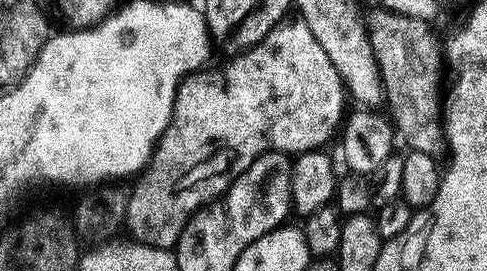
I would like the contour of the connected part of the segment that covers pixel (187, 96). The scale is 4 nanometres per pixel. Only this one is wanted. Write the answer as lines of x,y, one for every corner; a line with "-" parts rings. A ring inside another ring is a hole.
291,17
279,23
263,38
262,43
252,46
244,55
247,55
244,59
239,59
236,63
228,65
227,76
223,79
223,88
220,91
215,91
214,77
203,75
204,73
192,73
180,82
179,91
175,95
175,109
171,114
171,122
162,130
161,136
157,141
155,154
152,156
145,172
138,178
137,182
139,184
132,191
129,191
127,195
125,227
126,230
131,230
130,238
132,240
148,243
150,247
174,248
175,242
181,237
181,233
185,229
187,222
191,220
191,216
195,212
203,210
204,207
214,204
216,200
226,195
227,190
241,177
241,173
245,173
245,169
249,169
249,165
253,165
253,161
257,161
257,157
261,157
266,151
282,151
288,156
295,157
305,151
317,151
326,148
328,146
326,143
334,135
336,138
337,132
345,119
345,114
343,115
344,84
337,73
337,69
333,67
333,62
329,61
328,54
325,53
324,49
321,49
320,42
313,37
309,25
303,19

